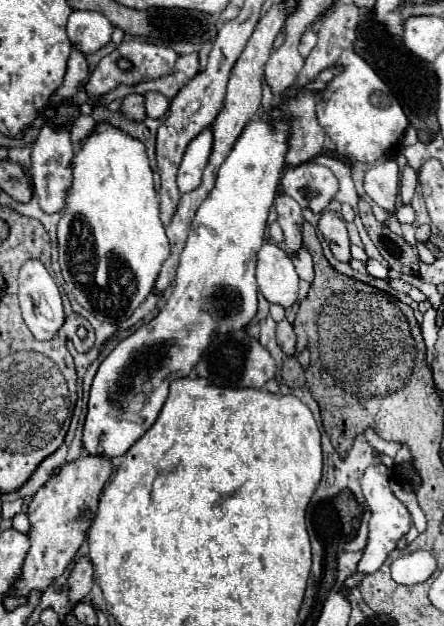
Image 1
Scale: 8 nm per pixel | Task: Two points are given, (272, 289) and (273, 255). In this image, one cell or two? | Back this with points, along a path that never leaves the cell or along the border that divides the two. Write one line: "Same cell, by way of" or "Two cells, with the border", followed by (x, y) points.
Same cell, by way of (267, 272)

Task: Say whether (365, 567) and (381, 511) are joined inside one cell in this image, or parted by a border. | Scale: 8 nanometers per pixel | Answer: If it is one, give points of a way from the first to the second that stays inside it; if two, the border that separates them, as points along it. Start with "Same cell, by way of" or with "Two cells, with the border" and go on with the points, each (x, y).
Same cell, by way of (376, 539)

